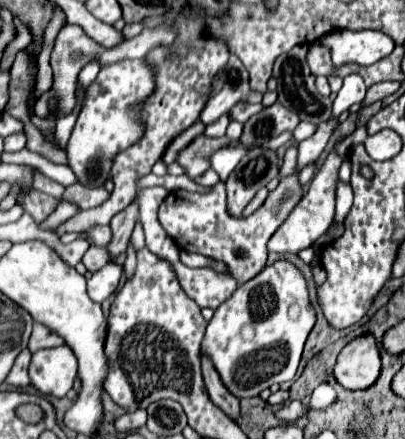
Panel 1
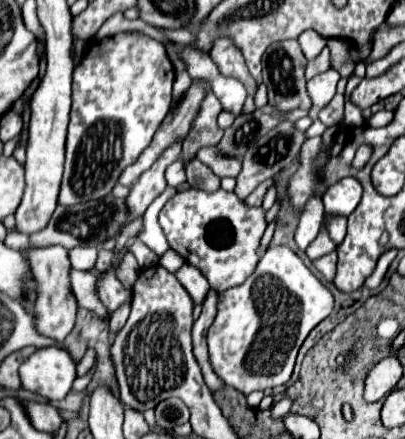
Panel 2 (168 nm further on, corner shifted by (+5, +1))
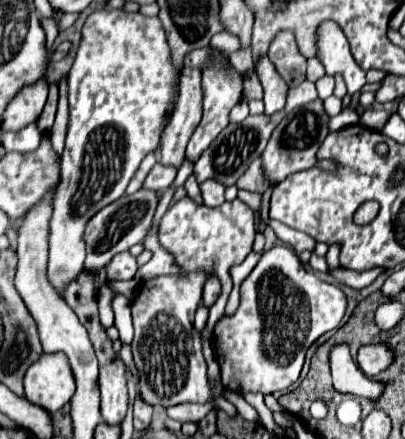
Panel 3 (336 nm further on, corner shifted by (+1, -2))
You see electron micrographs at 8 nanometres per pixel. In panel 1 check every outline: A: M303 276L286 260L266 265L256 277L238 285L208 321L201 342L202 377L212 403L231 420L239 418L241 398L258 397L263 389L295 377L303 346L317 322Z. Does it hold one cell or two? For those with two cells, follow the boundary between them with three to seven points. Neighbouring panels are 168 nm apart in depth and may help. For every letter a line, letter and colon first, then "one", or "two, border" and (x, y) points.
A: two, border (202, 354), (204, 353), (211, 360), (222, 382), (240, 399)

